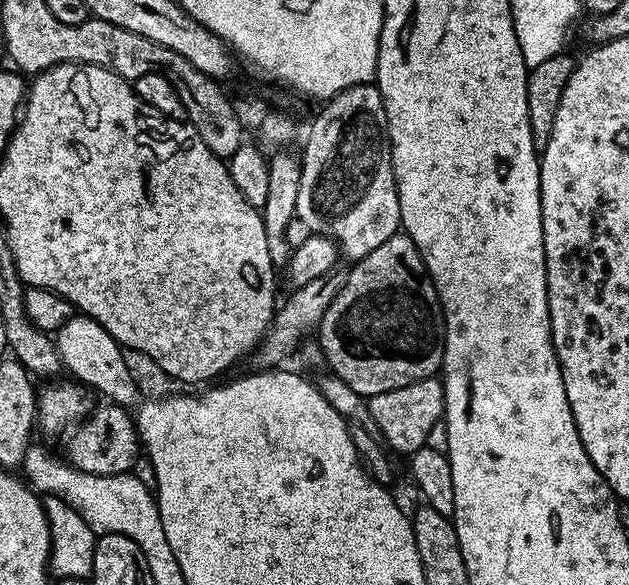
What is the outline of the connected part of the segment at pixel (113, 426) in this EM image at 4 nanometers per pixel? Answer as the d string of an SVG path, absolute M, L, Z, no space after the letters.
M96 406L70 432L67 439L66 462L85 473L94 475L125 475L132 470L135 458L141 455L141 440L135 426L135 415L126 406Z

